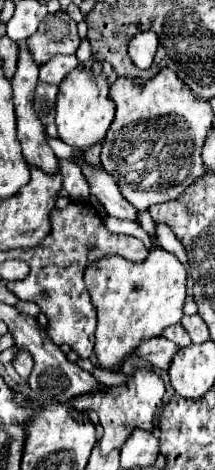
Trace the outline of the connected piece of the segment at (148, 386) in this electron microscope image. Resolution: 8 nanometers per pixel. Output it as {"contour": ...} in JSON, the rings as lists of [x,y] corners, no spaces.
{"contour":[[[149,368],[135,370],[131,376],[127,376],[127,382],[123,386],[105,386],[95,392],[87,392],[83,396],[75,396],[69,400],[69,404],[77,410],[95,410],[99,416],[99,424],[103,426],[105,434],[99,442],[99,448],[103,454],[109,454],[113,448],[121,448],[127,436],[133,428],[153,428],[153,420],[161,408],[161,398],[165,394],[165,386],[159,374],[155,374]]]}

